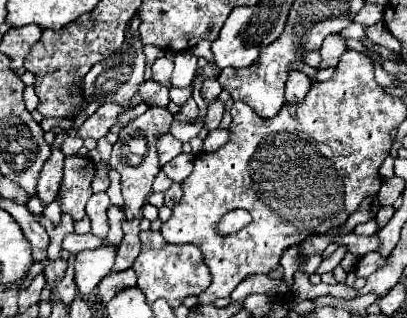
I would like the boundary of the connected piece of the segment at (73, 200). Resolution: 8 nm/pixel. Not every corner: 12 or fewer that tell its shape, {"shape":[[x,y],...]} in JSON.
{"shape":[[80,155],[64,161],[58,193],[62,211],[84,217],[94,163]]}

